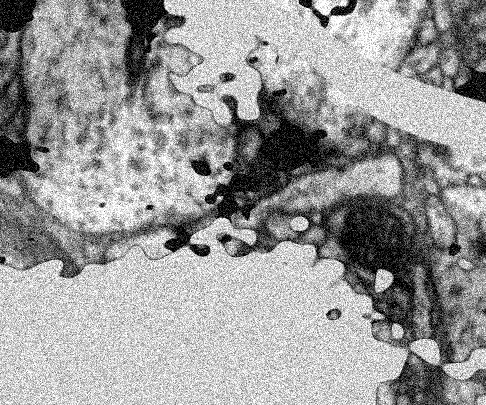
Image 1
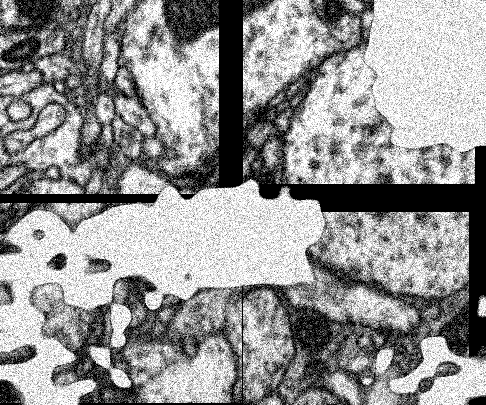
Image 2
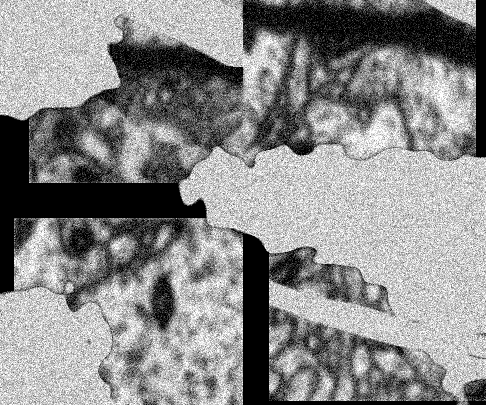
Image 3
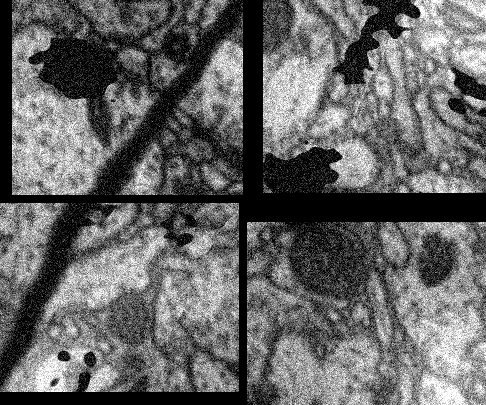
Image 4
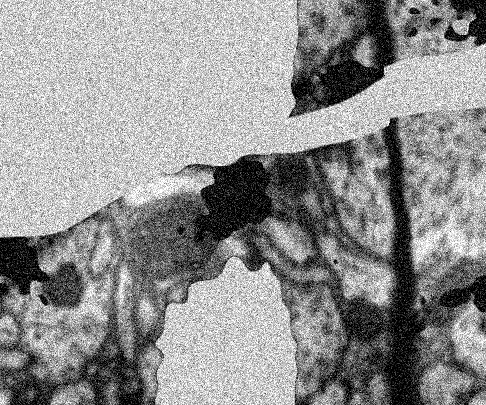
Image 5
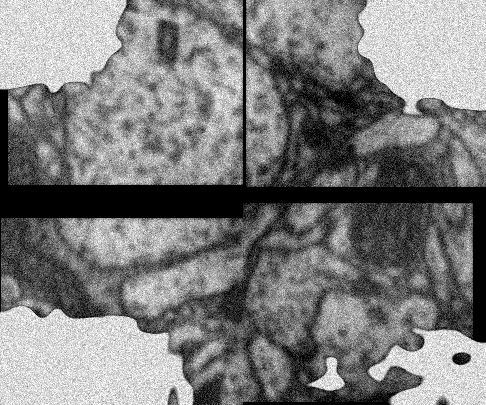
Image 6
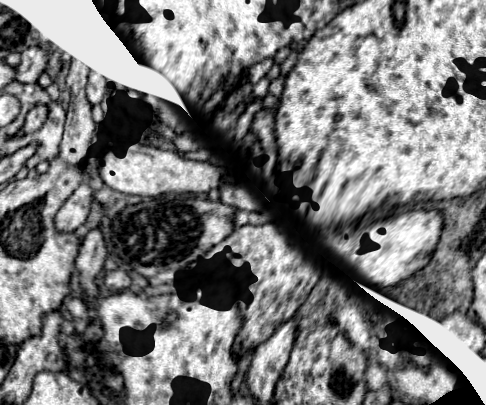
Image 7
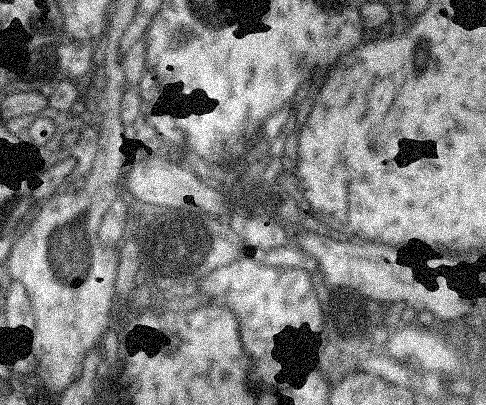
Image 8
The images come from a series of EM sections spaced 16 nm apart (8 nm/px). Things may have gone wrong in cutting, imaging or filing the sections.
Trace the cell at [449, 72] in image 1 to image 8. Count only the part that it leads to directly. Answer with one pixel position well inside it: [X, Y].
[129, 105]

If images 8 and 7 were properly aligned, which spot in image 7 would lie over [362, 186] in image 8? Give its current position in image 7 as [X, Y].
[354, 122]

